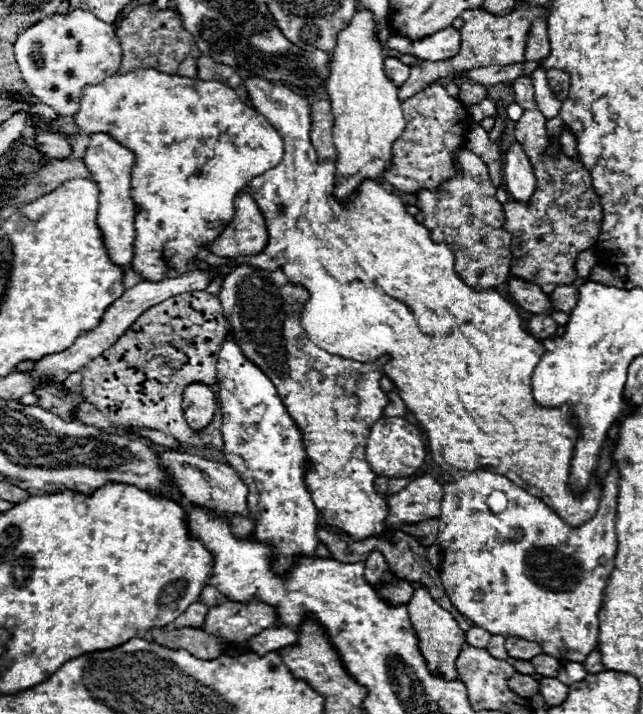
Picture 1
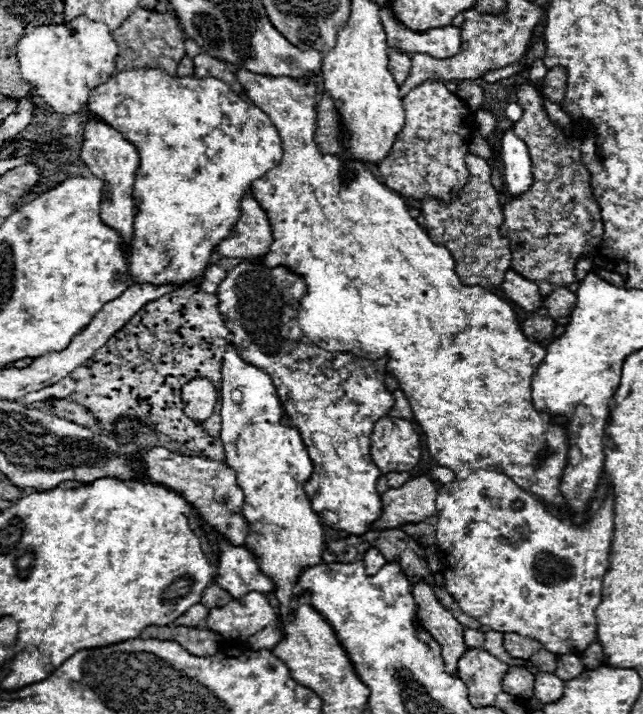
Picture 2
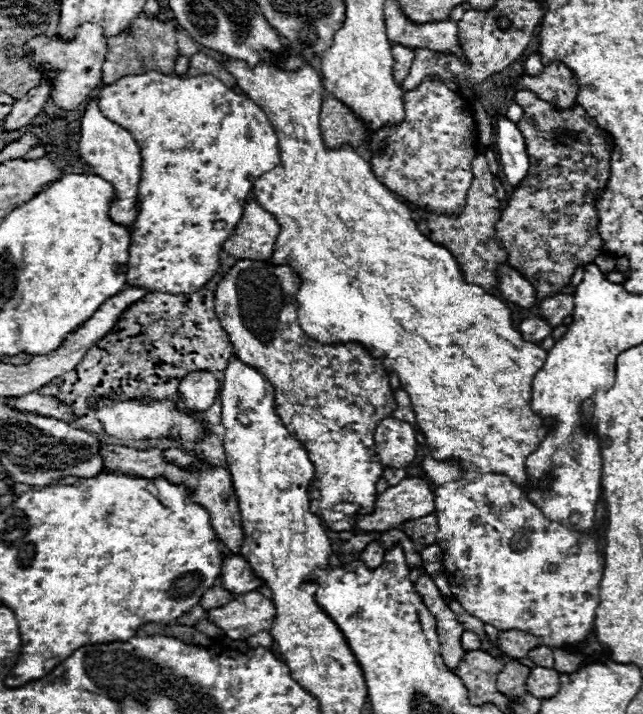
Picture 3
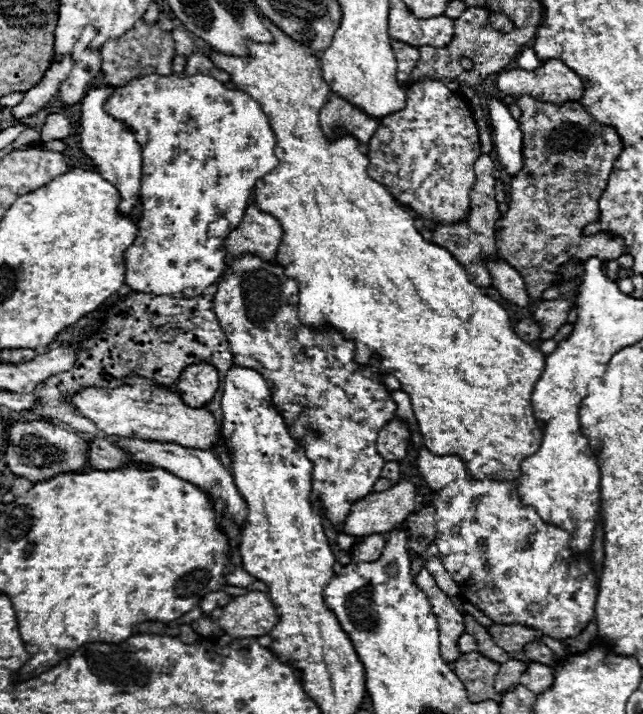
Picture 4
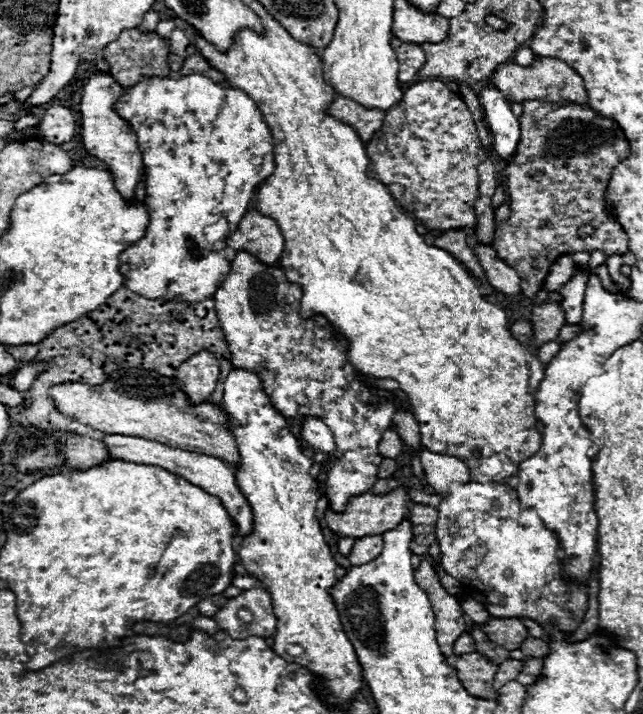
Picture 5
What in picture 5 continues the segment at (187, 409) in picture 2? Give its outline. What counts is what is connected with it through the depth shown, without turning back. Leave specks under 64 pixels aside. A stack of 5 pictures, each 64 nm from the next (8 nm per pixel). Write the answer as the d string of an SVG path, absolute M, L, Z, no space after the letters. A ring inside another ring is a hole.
M198 352L178 368L176 380L180 382L180 388L188 394L190 402L198 404L212 396L218 384L218 374L220 370L216 358L210 352Z

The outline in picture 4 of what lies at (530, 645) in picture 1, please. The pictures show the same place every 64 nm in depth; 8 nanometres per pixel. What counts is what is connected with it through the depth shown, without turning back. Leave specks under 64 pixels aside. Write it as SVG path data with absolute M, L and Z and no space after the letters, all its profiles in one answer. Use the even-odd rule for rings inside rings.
M492 626L490 634L502 650L506 650L510 656L516 652L524 652L524 646L530 642L536 642L536 634L530 628L522 626Z

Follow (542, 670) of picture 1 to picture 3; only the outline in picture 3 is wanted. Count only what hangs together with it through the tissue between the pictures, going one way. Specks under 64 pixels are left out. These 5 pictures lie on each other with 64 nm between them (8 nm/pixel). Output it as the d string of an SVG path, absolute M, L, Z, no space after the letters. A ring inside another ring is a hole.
M538 646L534 650L530 650L528 658L542 668L554 668L554 652L548 646Z

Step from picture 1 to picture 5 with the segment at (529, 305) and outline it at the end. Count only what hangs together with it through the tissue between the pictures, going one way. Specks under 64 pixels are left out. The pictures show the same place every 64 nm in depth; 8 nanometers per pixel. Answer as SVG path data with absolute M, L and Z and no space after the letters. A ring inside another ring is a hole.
M420 82L404 92L398 106L384 116L382 128L366 144L370 178L388 186L396 202L414 212L418 220L434 230L466 228L468 242L474 248L488 282L502 294L522 300L520 276L498 258L494 248L482 246L474 238L476 216L474 200L478 198L478 164L488 158L484 152L476 124L464 100L442 82Z

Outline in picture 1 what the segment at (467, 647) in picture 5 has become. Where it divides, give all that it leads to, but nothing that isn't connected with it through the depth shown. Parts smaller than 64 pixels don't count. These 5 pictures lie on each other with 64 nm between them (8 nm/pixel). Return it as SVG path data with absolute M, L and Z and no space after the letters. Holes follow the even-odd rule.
M472 626L470 630L466 630L466 642L476 648L486 648L490 642L490 636L492 636L490 632L486 632L484 628L478 628L478 626Z

